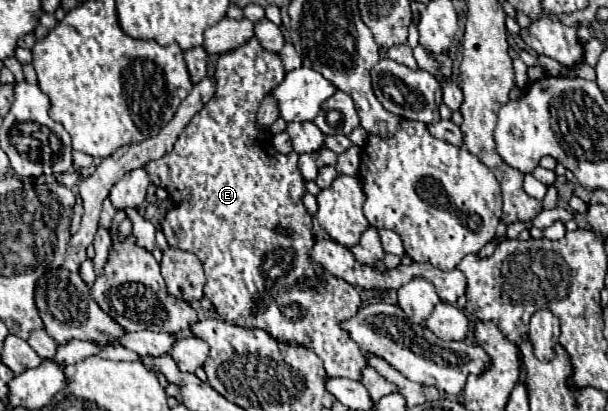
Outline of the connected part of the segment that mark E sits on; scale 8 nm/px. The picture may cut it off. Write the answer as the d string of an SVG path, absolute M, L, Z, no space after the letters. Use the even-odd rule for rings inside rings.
M255 37L247 39L241 47L237 49L231 49L227 53L221 53L219 59L217 59L217 65L215 65L215 95L213 99L189 121L189 125L183 129L183 133L179 135L175 147L171 153L163 155L161 159L155 159L155 161L149 161L145 165L145 169L149 171L153 183L157 187L165 187L167 193L169 193L169 199L173 201L173 207L167 211L165 215L165 221L163 221L163 233L169 241L171 247L177 247L177 249L183 249L183 251L189 251L193 255L199 257L199 261L203 263L203 269L205 269L205 277L207 277L207 283L205 283L205 297L211 299L217 315L227 321L227 323L233 323L233 325L239 325L239 327L245 327L245 329L265 329L271 337L279 339L279 341L287 341L287 343L299 343L299 345L305 345L312 349L317 357L323 361L325 371L329 377L347 377L347 379L353 379L353 381L361 381L361 371L367 367L367 355L361 351L361 347L349 337L349 333L341 327L343 321L351 319L357 311L359 311L359 305L361 305L361 297L357 293L357 289L353 285L349 285L347 281L331 275L327 269L323 269L319 263L315 263L309 255L309 251L313 249L313 243L315 243L315 237L311 233L311 215L307 213L307 209L303 207L303 195L307 193L305 189L305 181L301 177L301 171L297 167L297 159L299 155L295 151L291 151L289 155L283 155L279 153L273 145L271 145L271 131L263 129L257 125L257 109L259 109L259 103L261 99L275 87L283 81L285 77L285 69L283 69L283 63L279 59L277 53L269 53L265 51L259 41ZM279 229L287 229L289 235L283 235L279 233Z

